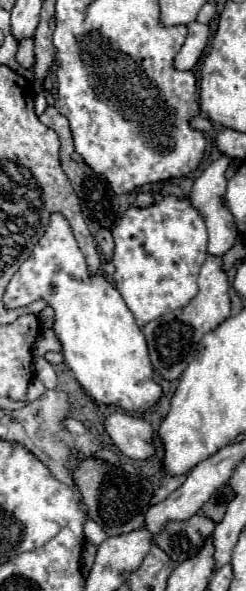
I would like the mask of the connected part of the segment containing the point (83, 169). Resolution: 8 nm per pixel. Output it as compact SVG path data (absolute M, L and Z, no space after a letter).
M47 107L47 111L45 111L39 119L41 119L43 125L51 127L51 129L59 135L59 141L61 141L61 151L59 151L59 155L61 155L61 167L63 167L63 171L67 173L67 177L69 177L69 181L71 181L75 193L77 193L79 199L81 199L81 205L83 205L83 213L85 213L85 217L91 219L93 223L97 223L99 227L109 229L109 227L119 219L119 211L111 205L111 201L113 201L113 193L111 193L107 181L105 181L103 177L95 175L95 173L83 163L83 159L81 159L79 155L75 155L75 145L73 145L73 135L71 135L69 121L67 121L67 119L65 119L55 107Z

